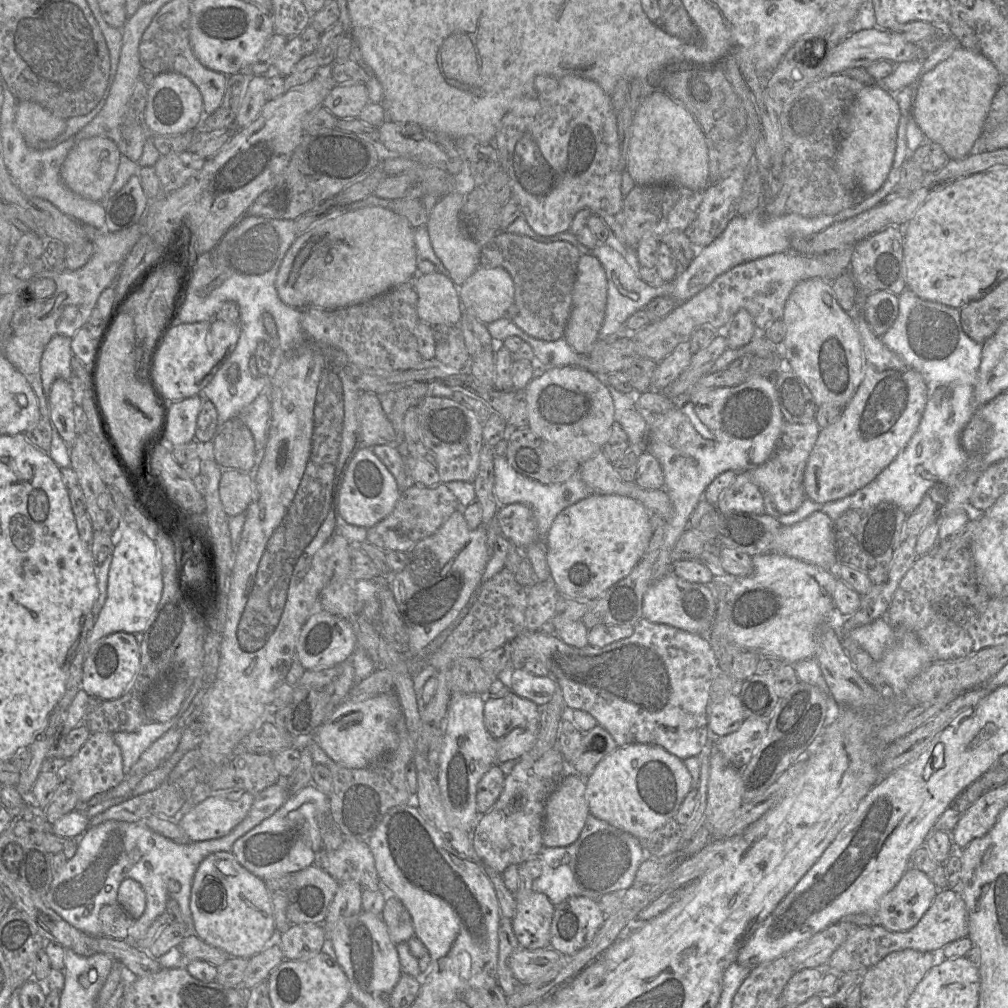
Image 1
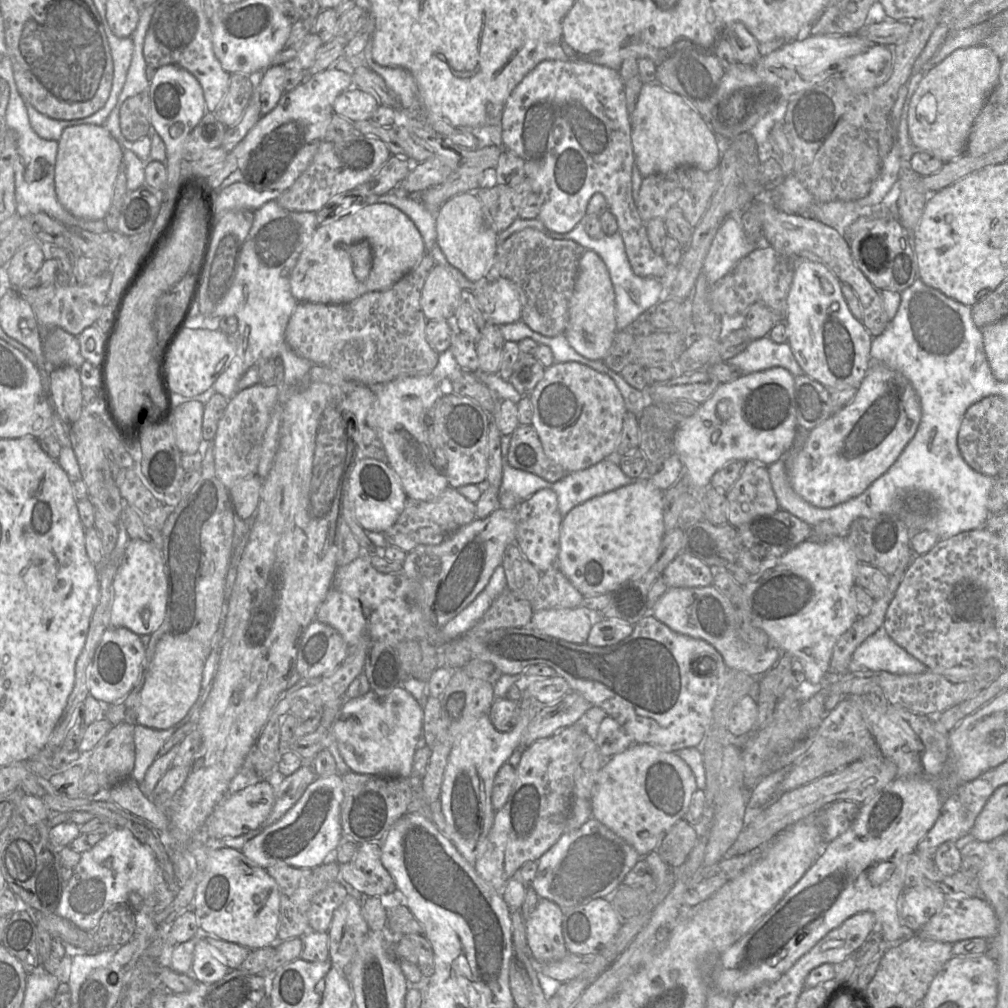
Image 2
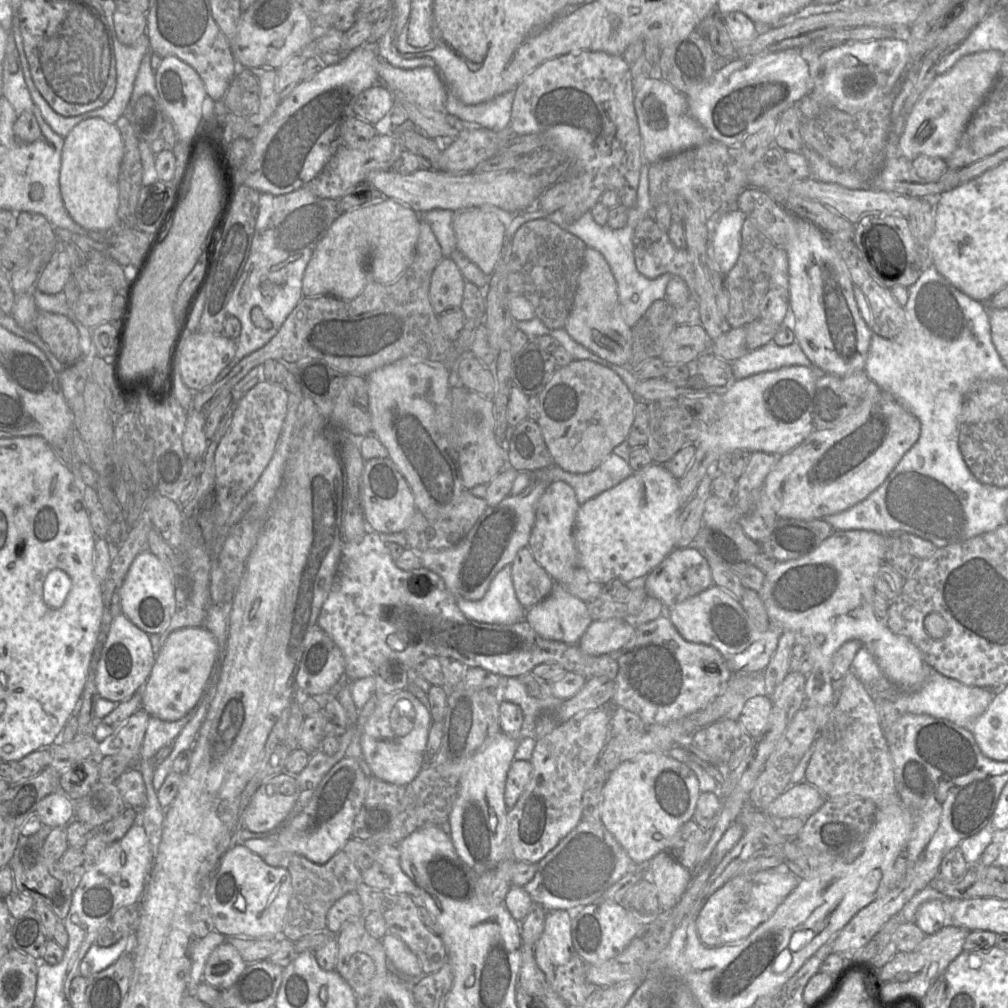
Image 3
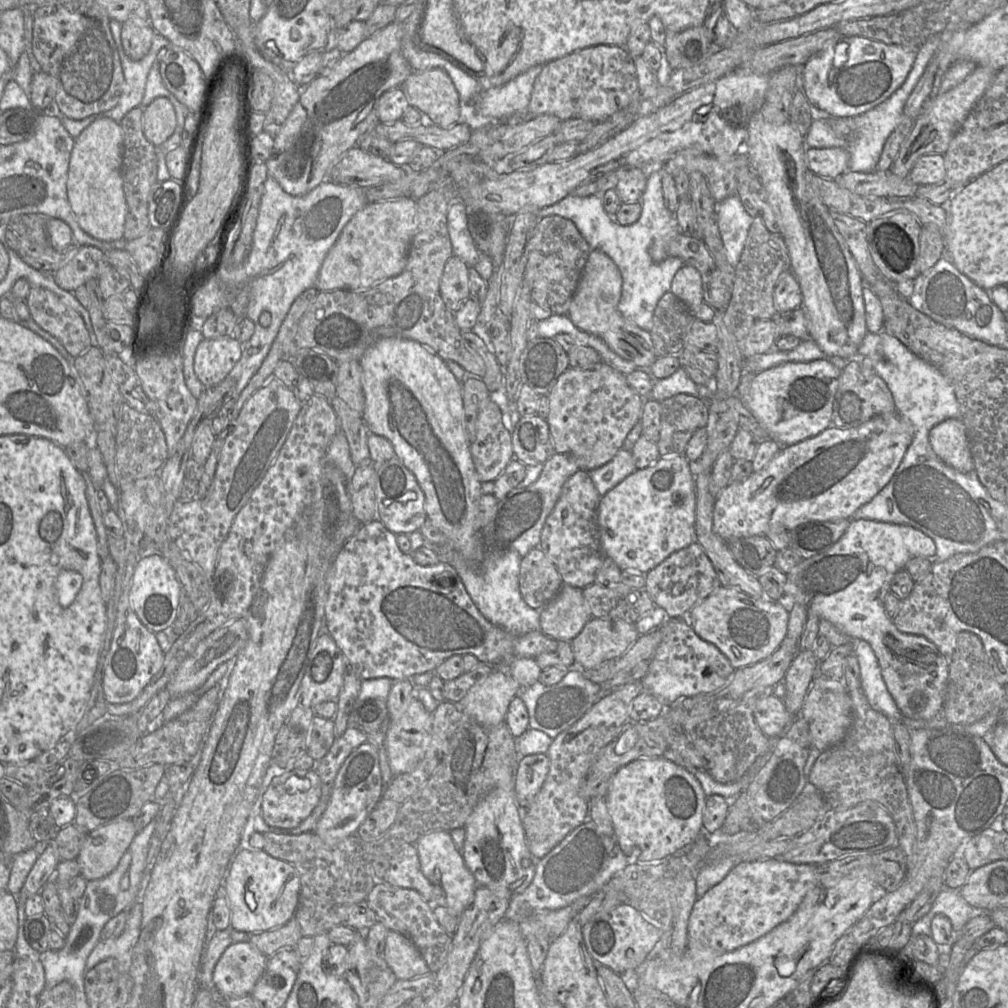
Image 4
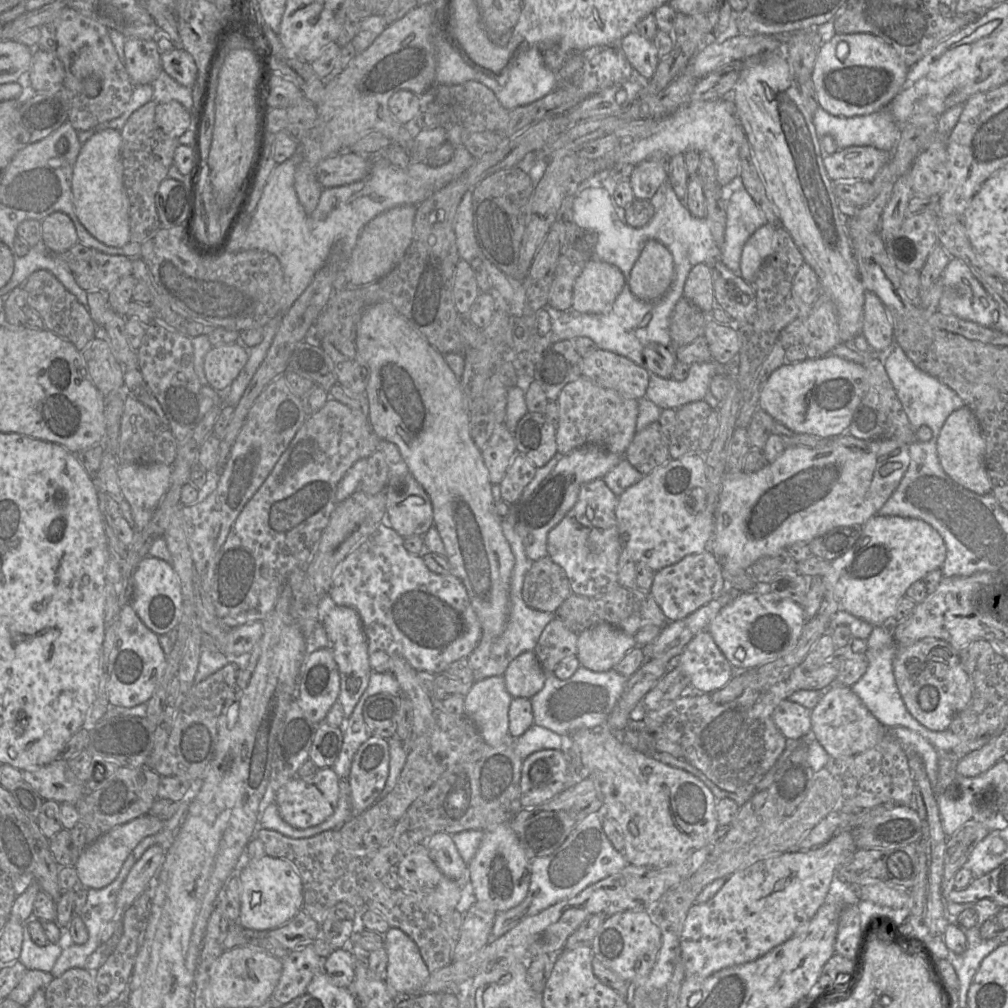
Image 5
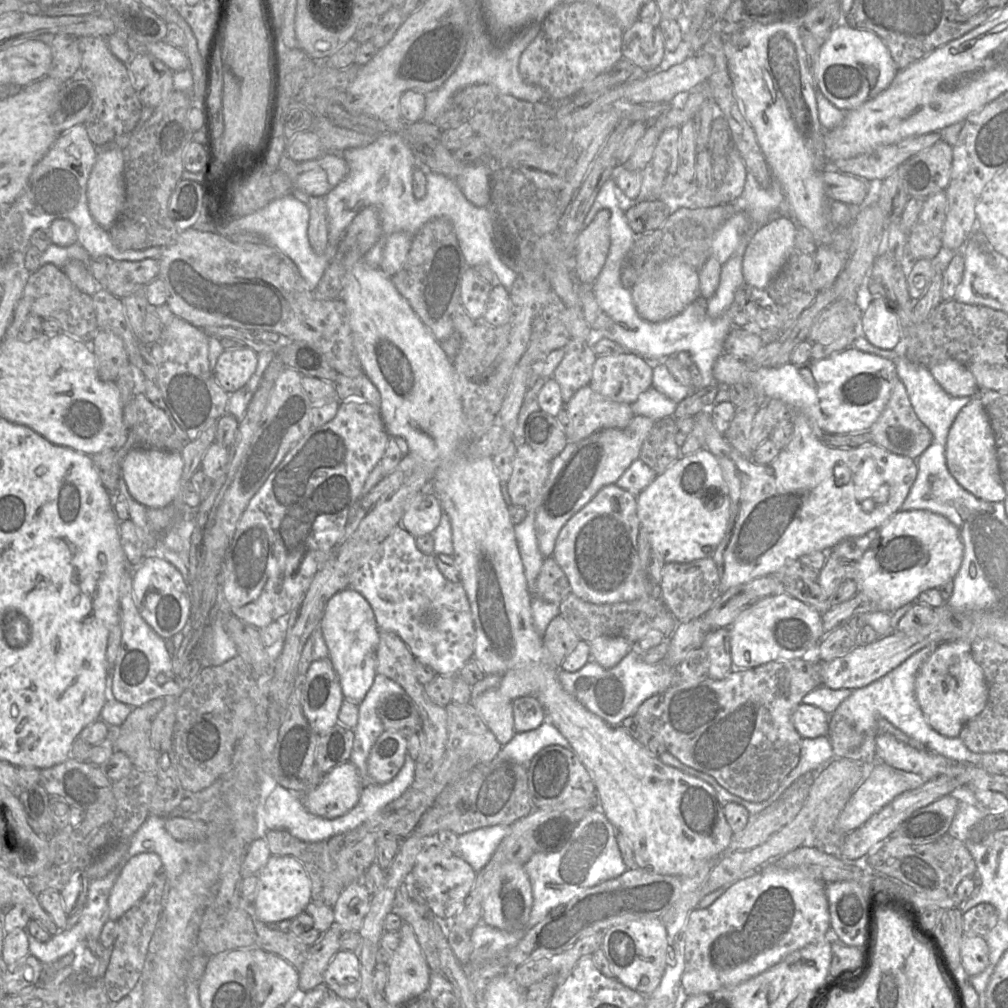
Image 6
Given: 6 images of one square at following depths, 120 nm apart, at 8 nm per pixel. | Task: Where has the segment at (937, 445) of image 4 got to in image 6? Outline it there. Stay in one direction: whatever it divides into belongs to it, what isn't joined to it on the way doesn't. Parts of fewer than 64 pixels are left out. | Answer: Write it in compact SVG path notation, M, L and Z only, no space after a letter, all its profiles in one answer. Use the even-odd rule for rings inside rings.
M980 399L968 403L956 416L947 436L945 456L949 472L964 489L985 501L1001 502L1005 499L995 439Z

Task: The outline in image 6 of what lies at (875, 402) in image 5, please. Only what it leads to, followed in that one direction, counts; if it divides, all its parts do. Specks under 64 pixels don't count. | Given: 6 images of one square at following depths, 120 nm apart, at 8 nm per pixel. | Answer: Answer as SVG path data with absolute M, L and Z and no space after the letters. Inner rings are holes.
M899 378L894 380L890 398L878 419L869 429L873 443L886 450L911 459L917 458L931 445L933 435L919 420L911 405L907 391Z

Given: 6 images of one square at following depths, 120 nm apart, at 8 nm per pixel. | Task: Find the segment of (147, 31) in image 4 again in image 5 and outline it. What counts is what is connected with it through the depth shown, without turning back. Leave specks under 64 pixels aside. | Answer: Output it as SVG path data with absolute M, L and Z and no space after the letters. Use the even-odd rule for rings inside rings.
M126 38L125 67L133 85L152 84L162 71L161 53L155 40Z

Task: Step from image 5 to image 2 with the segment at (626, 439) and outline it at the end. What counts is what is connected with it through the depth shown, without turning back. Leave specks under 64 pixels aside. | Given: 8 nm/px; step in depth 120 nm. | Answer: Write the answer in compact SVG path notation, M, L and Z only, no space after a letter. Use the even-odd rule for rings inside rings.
M579 362L554 363L529 394L535 428L548 458L568 473L586 469L615 452L627 412L614 380Z

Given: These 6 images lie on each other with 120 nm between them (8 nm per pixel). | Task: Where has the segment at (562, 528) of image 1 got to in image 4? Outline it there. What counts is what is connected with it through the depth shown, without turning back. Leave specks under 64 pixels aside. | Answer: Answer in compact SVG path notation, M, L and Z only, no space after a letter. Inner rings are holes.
M684 454L671 457L661 457L650 467L643 470L635 470L633 474L628 476L615 488L607 492L601 497L598 507L598 527L600 531L600 546L602 553L605 557L611 558L622 571L634 571L643 574L647 574L670 555L678 552L692 543L696 542L695 532L696 522L696 487L695 487L695 476L691 470L691 464Z

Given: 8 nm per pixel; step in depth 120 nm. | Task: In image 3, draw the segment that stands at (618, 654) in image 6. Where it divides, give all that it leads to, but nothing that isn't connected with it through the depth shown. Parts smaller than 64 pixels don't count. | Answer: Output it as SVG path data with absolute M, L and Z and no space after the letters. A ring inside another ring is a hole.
M622 618L592 621L577 643L586 654L599 656L623 647L633 636L635 628Z

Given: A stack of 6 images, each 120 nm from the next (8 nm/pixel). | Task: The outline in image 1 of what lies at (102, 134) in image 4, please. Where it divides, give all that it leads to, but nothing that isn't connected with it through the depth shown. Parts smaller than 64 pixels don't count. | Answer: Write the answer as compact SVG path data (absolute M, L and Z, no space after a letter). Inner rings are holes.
M106 137L82 139L65 158L60 169L61 180L75 194L92 201L101 201L115 179L121 155L116 144Z

